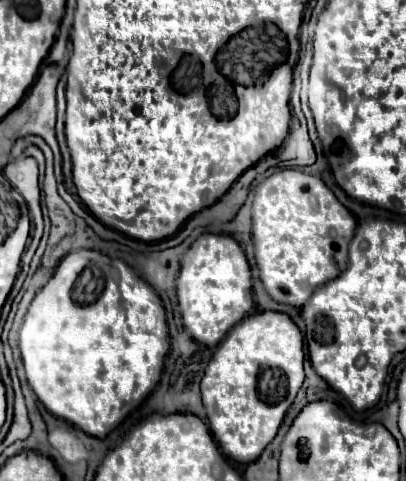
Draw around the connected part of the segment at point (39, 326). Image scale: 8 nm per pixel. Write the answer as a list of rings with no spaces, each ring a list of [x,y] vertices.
[[[78,248],[76,252],[70,252],[62,258],[54,276],[48,280],[48,284],[32,300],[32,304],[26,312],[24,324],[20,328],[20,334],[18,334],[18,346],[22,352],[22,362],[24,362],[28,384],[36,392],[38,400],[46,406],[46,410],[50,410],[58,418],[72,422],[74,426],[82,428],[90,436],[104,438],[104,436],[108,436],[108,432],[112,432],[124,420],[131,410],[137,408],[158,384],[160,374],[162,374],[162,366],[164,366],[164,356],[168,352],[168,324],[166,324],[165,310],[162,308],[158,294],[140,276],[136,276],[134,270],[126,262],[119,258],[110,258],[110,255],[104,252],[104,248],[102,250]]]

